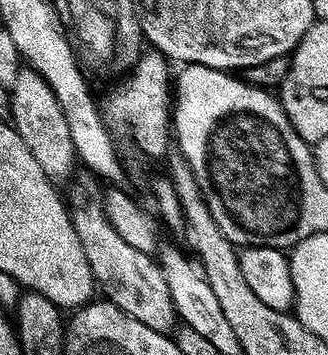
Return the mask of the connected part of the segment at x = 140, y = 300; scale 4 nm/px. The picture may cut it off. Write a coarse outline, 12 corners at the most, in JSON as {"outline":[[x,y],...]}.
{"outline":[[93,174],[69,184],[70,220],[97,290],[170,335],[165,270],[108,221]]}

